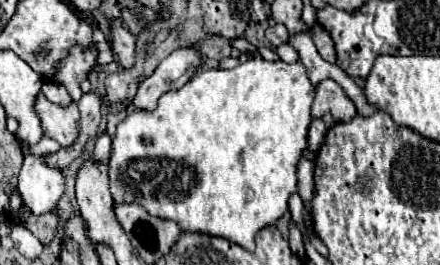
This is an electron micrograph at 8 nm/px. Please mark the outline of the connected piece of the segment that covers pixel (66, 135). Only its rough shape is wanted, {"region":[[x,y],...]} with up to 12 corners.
{"region":[[42,93],[36,111],[42,131],[60,145],[78,137],[78,107],[58,107]]}

